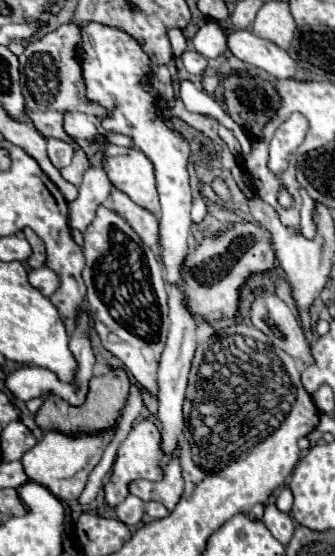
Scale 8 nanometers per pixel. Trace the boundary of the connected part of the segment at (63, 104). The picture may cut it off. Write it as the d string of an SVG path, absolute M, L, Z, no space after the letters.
M67 23L61 25L59 29L43 35L41 39L29 41L25 51L19 55L19 71L21 71L21 89L25 97L25 115L27 119L35 125L35 129L45 137L45 139L59 139L65 141L73 147L73 161L71 165L61 169L63 179L67 179L73 185L79 185L81 173L85 173L91 167L91 161L87 153L67 137L63 129L63 115L69 111L83 111L101 117L103 109L99 105L91 105L85 97L83 89L83 77L79 63L75 61L75 45L79 43L79 23Z

